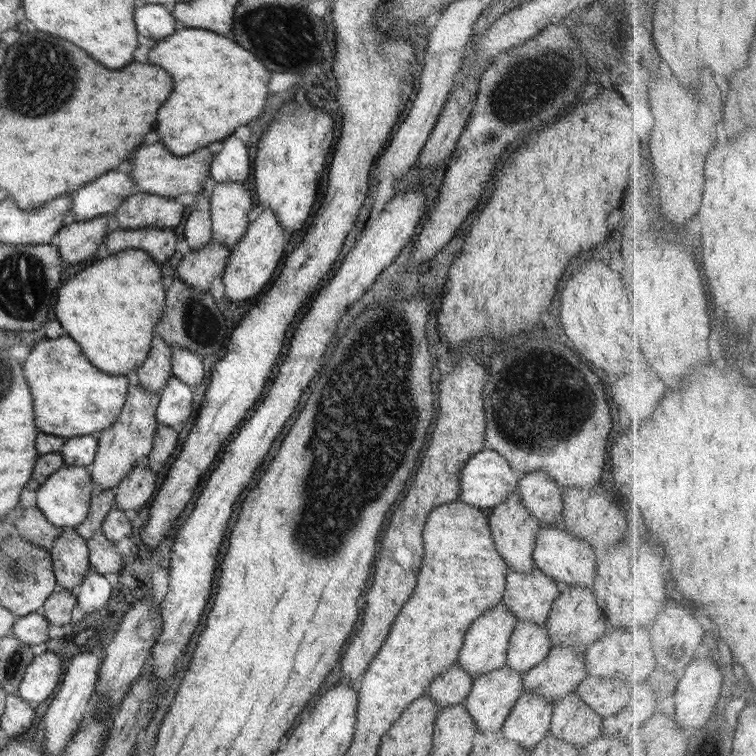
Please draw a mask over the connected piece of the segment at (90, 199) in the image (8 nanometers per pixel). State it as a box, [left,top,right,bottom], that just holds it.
[70,170,140,223]

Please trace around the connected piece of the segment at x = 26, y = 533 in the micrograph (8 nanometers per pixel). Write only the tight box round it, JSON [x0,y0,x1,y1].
[12,506,64,551]

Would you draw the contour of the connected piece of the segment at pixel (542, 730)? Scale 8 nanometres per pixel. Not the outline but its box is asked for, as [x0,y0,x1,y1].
[500,691,555,751]

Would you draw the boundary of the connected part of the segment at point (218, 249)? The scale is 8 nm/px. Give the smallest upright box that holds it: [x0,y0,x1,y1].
[177,240,230,291]

